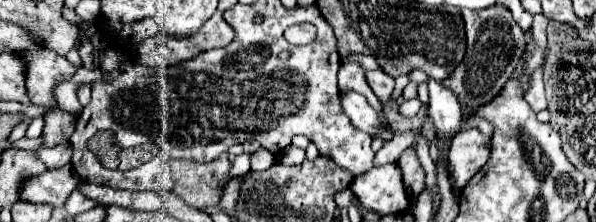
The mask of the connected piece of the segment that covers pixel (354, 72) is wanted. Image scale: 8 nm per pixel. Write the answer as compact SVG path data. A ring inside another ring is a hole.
M343 62L341 64L341 68L339 68L339 88L341 88L341 92L355 90L355 92L367 96L369 104L375 110L381 110L381 104L377 102L377 96L369 88L369 84L365 80L365 70L359 66L359 62Z

